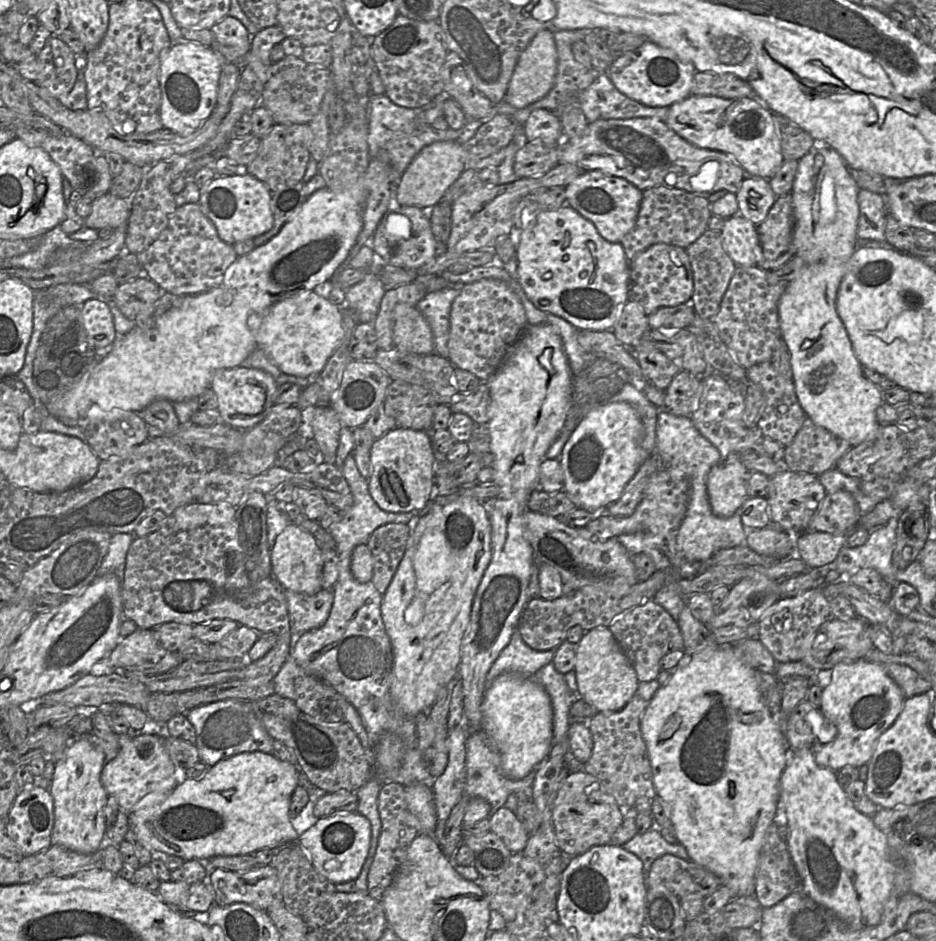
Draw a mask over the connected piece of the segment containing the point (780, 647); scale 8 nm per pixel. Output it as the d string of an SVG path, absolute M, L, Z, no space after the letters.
M816 587L773 604L757 622L757 639L777 663L800 661L811 647L818 629L830 618L830 601L823 594L823 587Z

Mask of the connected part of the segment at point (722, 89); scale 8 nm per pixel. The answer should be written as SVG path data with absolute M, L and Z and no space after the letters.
M695 72L691 95L716 96L724 99L748 98L760 101L760 97L744 80L733 74Z

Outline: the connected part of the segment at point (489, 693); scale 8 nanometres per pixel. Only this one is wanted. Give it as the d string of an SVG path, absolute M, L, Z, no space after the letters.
M502 674L484 693L481 728L496 744L502 773L511 779L527 776L543 759L549 759L553 738L553 708L544 688L531 677Z

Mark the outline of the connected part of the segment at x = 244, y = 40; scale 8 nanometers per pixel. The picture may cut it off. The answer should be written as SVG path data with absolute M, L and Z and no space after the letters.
M226 16L211 27L216 42L237 51L237 56L244 57L251 46L251 36L243 24L236 18Z

